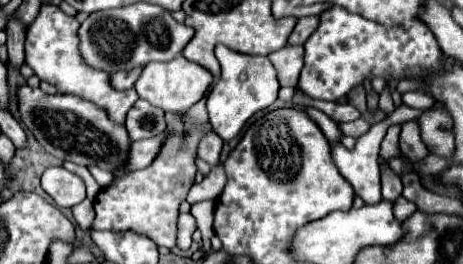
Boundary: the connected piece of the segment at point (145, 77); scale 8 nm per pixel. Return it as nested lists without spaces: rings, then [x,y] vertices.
[[[178,55],[168,63],[148,63],[140,79],[136,81],[134,89],[138,91],[140,99],[146,99],[148,103],[160,107],[162,111],[172,111],[178,115],[186,113],[194,103],[198,103],[206,95],[210,85],[212,85],[212,75],[208,69],[188,61],[184,55]]]

